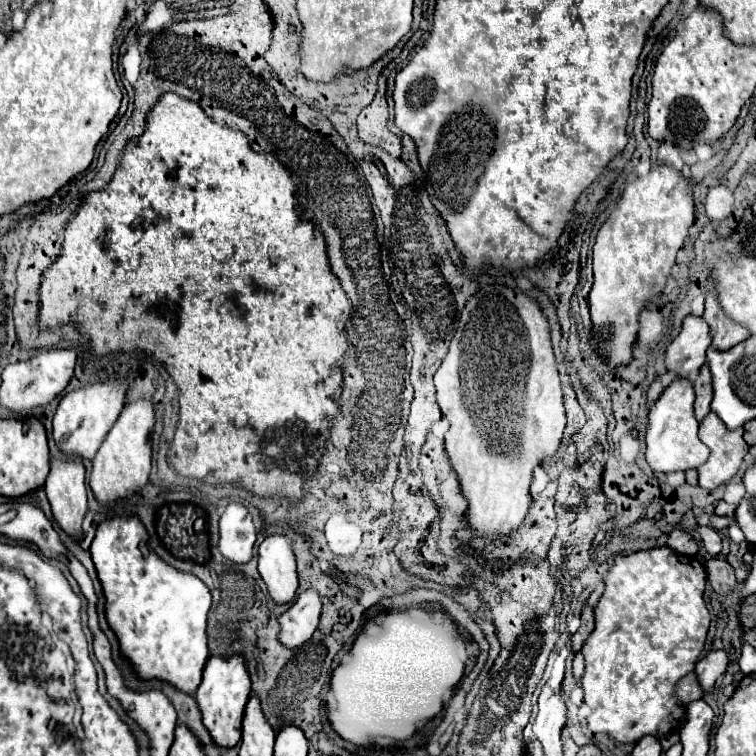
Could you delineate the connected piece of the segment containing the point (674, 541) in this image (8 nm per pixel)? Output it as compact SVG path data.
M680 527L672 529L672 533L668 535L668 547L680 555L696 555L698 553L696 541L686 531L682 531Z

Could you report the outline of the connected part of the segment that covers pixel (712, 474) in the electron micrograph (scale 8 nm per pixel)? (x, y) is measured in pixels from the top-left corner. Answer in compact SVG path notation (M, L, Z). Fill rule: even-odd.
M714 413L706 415L706 419L700 423L700 441L708 445L710 457L698 469L700 487L716 489L738 473L744 455L748 453L748 443L742 439L742 433L742 429L730 431L724 427Z

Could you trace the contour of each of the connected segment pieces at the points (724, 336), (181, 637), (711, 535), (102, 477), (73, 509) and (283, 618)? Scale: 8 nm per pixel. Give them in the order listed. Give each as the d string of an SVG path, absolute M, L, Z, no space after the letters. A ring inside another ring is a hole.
M714 291L706 293L706 309L702 317L710 327L712 347L718 351L728 351L750 337L750 333L746 333L746 327L732 323L732 319L726 319L726 315L722 315L718 301L714 299Z
M136 515L110 517L102 521L90 545L90 555L106 595L106 619L118 635L122 653L132 661L134 671L142 679L162 679L176 685L180 691L194 693L202 681L204 665L210 657L208 649L208 611L212 607L212 595L206 583L188 571L170 567L148 545L148 533Z
M698 527L698 533L700 533L702 541L704 541L706 551L708 551L712 557L720 555L720 551L722 551L722 539L718 537L718 533L716 533L714 529L710 529L710 527Z
M150 395L124 405L118 421L108 431L96 457L92 459L92 473L88 483L98 501L108 503L108 501L128 497L148 483L150 467L152 467L150 435L152 435L154 423L156 423L156 413L154 413L154 403Z
M52 457L44 491L58 525L68 535L80 535L82 519L88 509L84 465L80 461L58 461Z
M302 591L292 607L280 615L280 639L286 647L298 647L306 643L318 627L322 613L322 599L318 591Z

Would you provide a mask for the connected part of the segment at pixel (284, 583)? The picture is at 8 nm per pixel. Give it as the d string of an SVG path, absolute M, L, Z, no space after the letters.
M268 535L260 549L258 571L276 603L290 603L298 589L294 541L286 535Z

